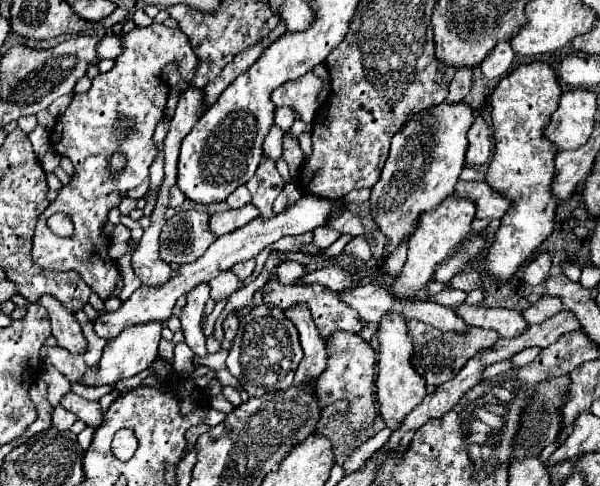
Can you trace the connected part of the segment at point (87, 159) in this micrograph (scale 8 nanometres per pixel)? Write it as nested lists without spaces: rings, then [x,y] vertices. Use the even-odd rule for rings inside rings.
[[[152,23],[150,27],[134,27],[130,33],[122,35],[124,53],[116,59],[116,65],[108,73],[100,73],[90,91],[76,93],[70,107],[62,117],[56,119],[52,131],[52,147],[58,155],[64,155],[74,165],[72,181],[60,189],[54,203],[40,215],[32,257],[34,261],[52,271],[78,271],[86,285],[102,299],[110,299],[116,283],[120,279],[120,271],[116,261],[108,255],[108,239],[104,227],[108,223],[110,209],[118,207],[118,203],[126,197],[142,199],[150,189],[148,169],[156,157],[156,145],[152,141],[152,133],[158,121],[164,117],[164,107],[168,99],[168,85],[160,79],[162,67],[170,61],[178,63],[180,75],[190,81],[198,59],[190,47],[190,41],[180,29],[170,29],[166,25]],[[114,151],[122,151],[126,155],[126,167],[114,177],[110,173],[108,157]],[[54,213],[66,213],[74,221],[74,235],[68,239],[56,237],[46,221]]]

